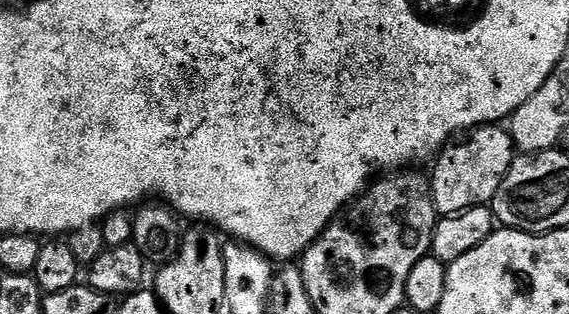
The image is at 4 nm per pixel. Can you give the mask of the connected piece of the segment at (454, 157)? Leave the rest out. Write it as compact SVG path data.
M487 125L469 132L463 143L451 142L433 160L434 176L428 179L428 190L439 216L458 215L473 207L493 204L496 193L516 158L514 138L502 125Z

